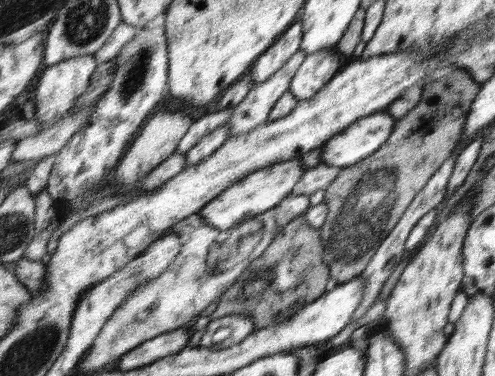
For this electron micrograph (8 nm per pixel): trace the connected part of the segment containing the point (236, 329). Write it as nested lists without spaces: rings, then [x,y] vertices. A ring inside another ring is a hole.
[[[228,315],[218,320],[211,320],[207,326],[199,346],[224,350],[242,342],[254,330],[255,321],[252,316],[246,318],[244,315]]]

